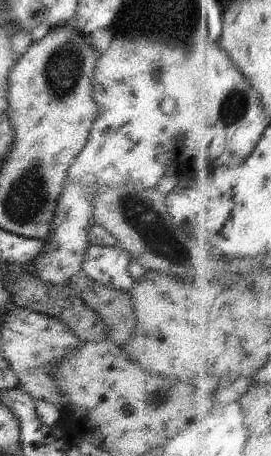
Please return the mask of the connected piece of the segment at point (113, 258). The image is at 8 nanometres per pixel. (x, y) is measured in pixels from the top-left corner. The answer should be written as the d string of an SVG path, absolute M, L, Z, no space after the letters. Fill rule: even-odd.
M90 245L84 255L81 275L116 290L128 290L135 281L127 271L131 257L121 246Z

